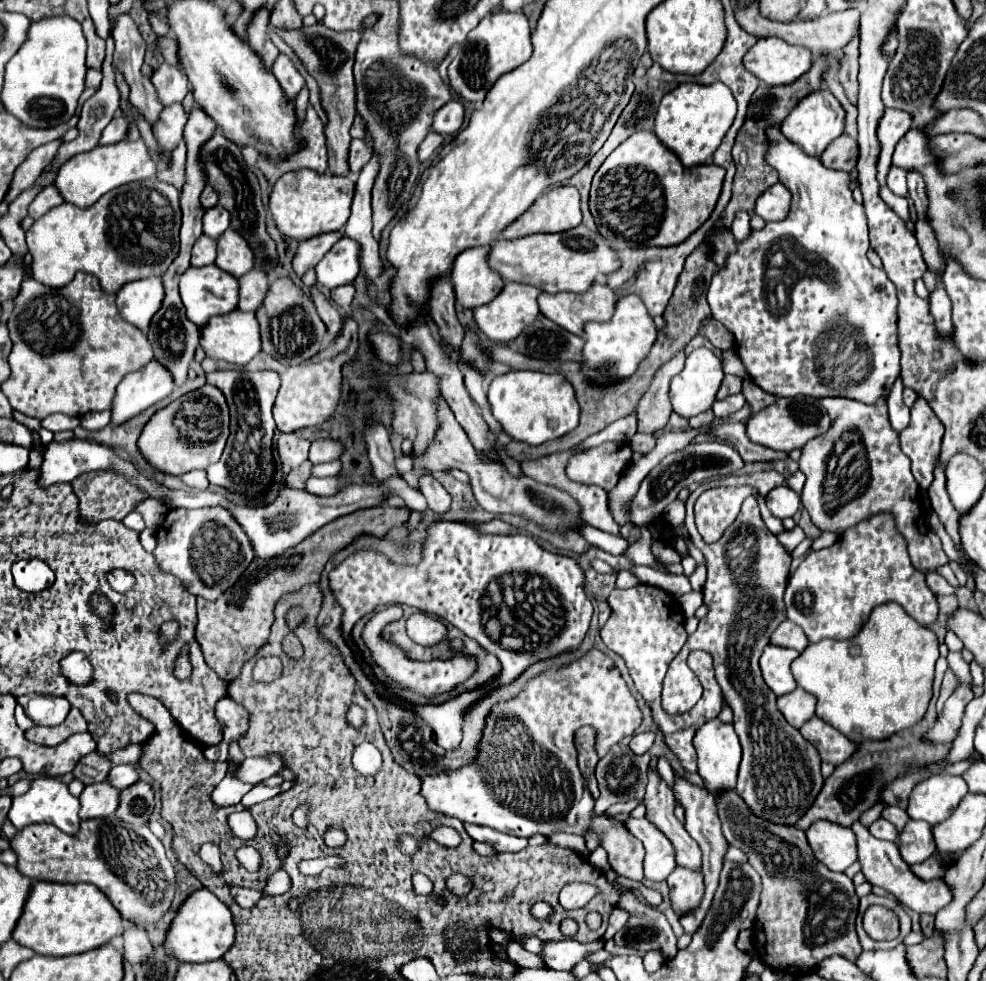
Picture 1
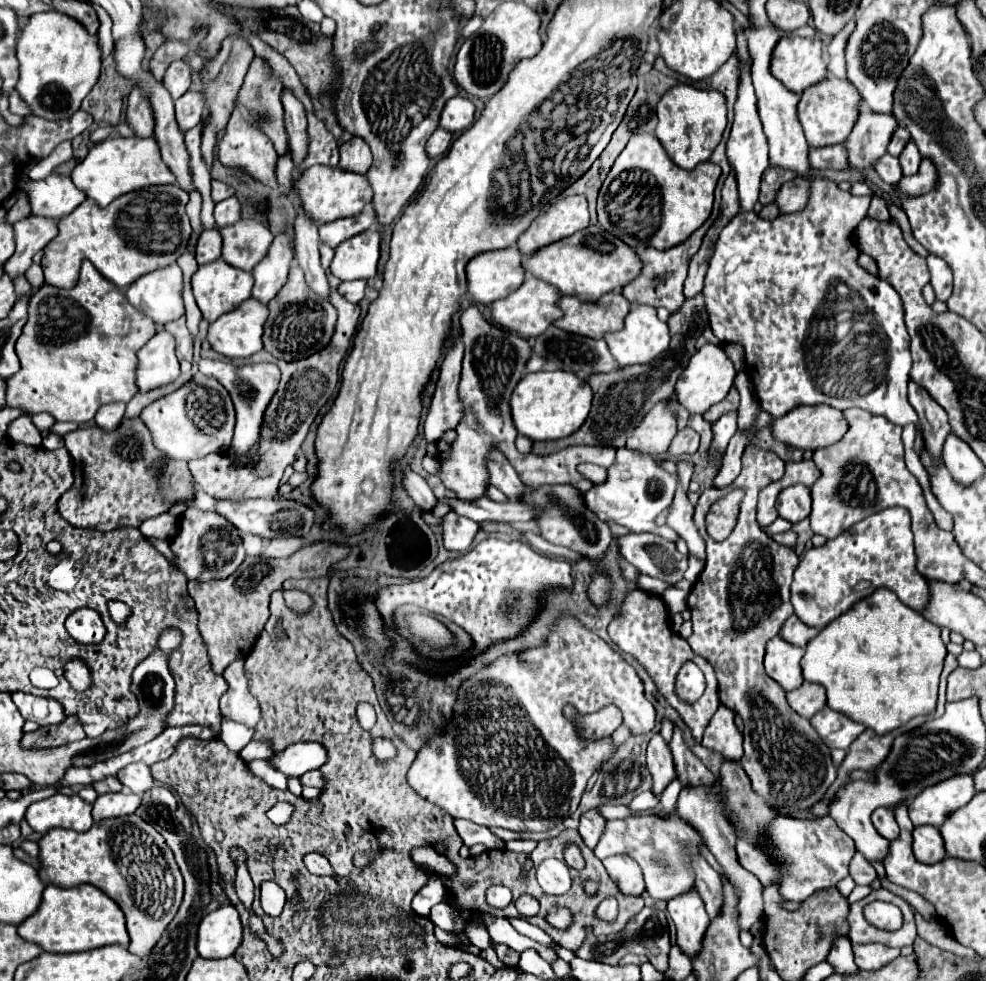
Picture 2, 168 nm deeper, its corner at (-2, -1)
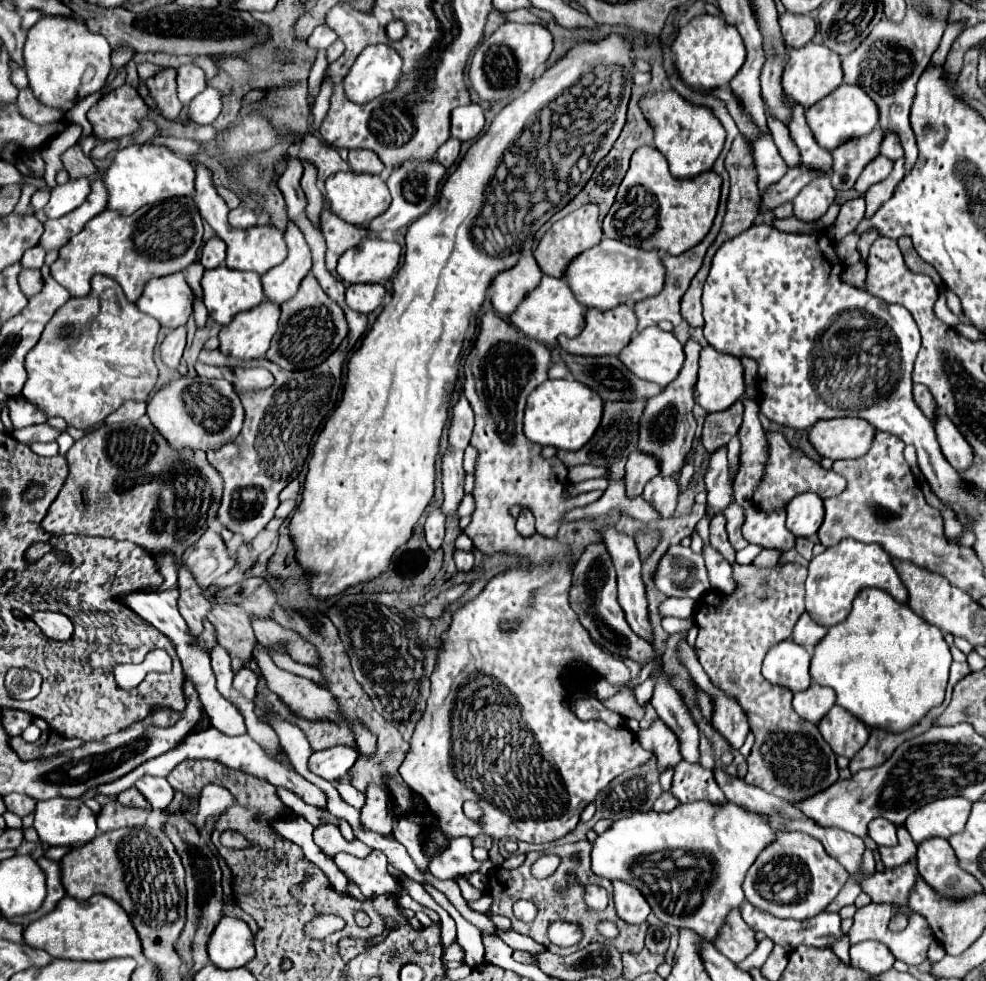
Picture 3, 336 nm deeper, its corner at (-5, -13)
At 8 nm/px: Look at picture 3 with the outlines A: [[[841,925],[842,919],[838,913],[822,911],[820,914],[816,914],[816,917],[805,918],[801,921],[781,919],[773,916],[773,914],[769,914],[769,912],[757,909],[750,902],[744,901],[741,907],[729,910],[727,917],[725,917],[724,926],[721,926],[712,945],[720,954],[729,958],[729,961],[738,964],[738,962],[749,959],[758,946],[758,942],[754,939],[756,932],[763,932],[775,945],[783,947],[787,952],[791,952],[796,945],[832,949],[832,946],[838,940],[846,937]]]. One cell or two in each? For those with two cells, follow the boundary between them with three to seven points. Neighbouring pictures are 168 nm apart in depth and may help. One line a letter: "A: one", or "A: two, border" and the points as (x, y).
A: two, border (740, 907), (742, 919), (755, 932)

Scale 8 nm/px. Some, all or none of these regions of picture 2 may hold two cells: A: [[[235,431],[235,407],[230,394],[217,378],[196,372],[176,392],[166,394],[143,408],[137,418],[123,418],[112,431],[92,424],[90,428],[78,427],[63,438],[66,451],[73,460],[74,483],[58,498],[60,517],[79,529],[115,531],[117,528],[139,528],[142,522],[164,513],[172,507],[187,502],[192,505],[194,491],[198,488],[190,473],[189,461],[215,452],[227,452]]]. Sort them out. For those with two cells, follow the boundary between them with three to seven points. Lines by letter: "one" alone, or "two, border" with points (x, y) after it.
A: two, border (139, 415), (148, 428), (153, 443), (161, 451), (171, 457), (188, 461)

